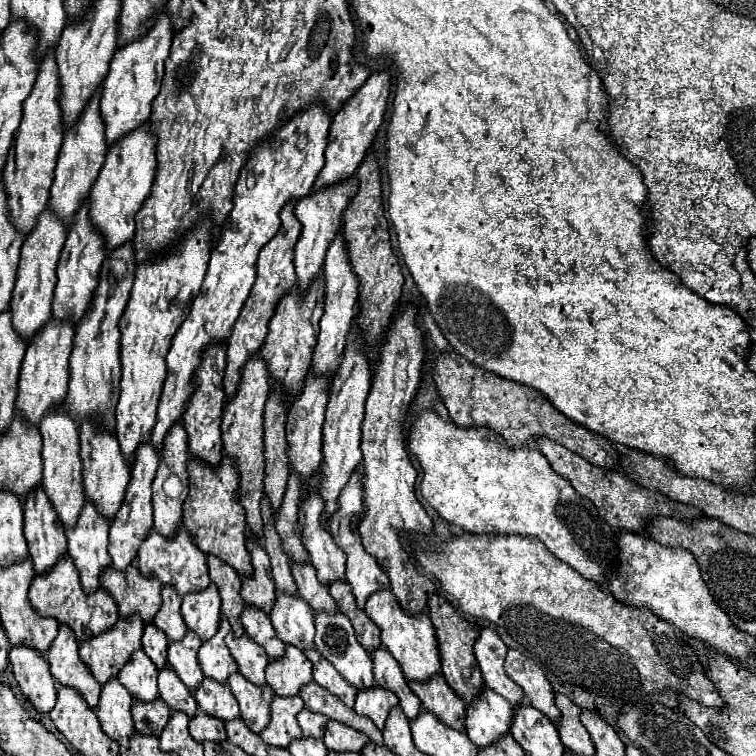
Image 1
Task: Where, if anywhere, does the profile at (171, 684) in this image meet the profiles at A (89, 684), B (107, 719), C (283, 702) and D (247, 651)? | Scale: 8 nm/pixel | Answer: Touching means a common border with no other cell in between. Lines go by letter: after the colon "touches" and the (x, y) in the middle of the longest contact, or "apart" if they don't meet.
A: apart
B: apart
C: apart
D: apart

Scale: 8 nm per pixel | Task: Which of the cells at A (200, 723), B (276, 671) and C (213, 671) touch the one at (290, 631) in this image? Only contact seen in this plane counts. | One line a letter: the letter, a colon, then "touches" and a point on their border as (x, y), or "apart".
A: apart
B: touches (296, 645)
C: apart

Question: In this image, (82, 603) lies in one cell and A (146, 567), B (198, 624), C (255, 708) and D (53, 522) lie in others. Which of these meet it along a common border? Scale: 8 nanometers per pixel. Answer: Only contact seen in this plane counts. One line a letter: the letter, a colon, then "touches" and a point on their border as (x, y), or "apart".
A: apart
B: apart
C: apart
D: touches (52, 565)

